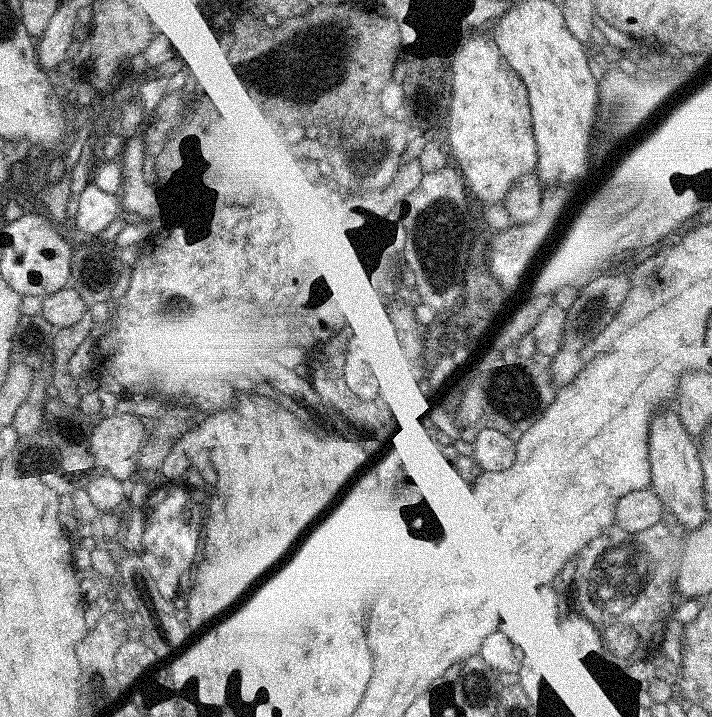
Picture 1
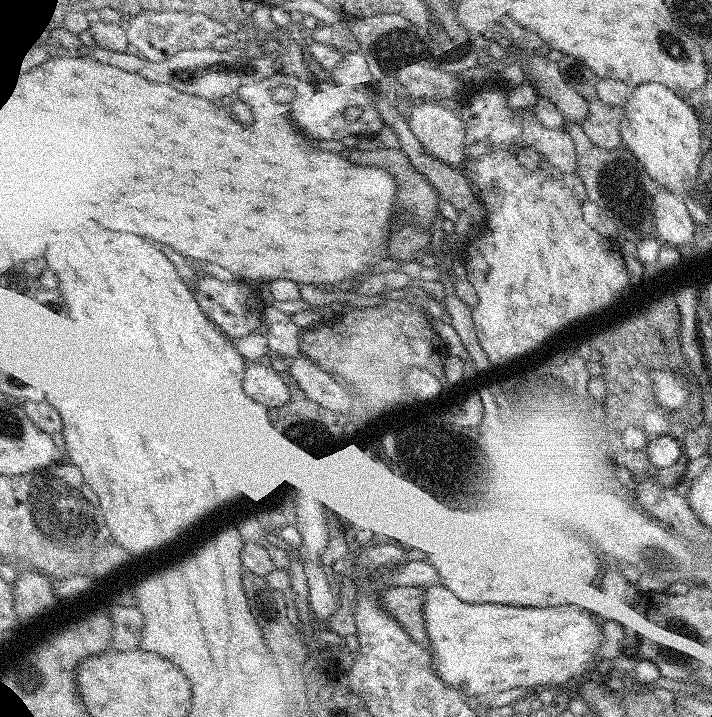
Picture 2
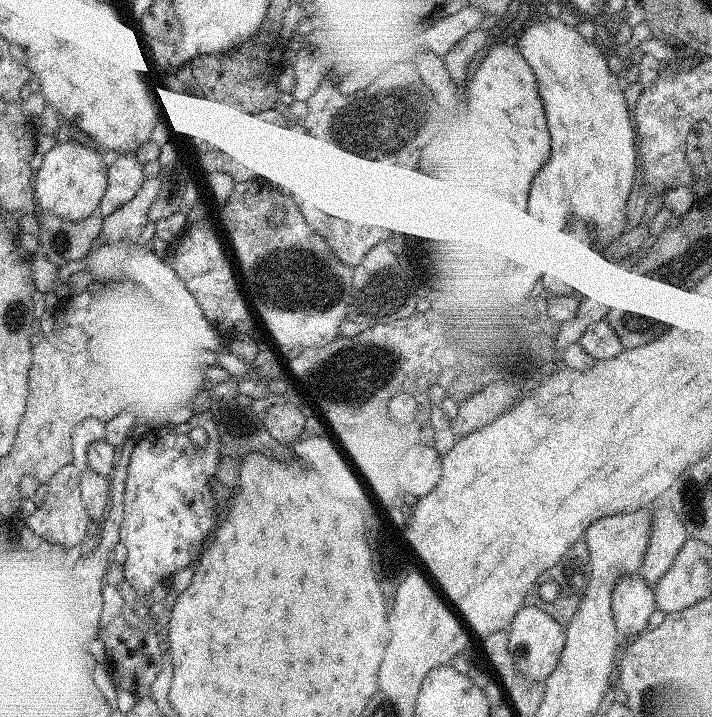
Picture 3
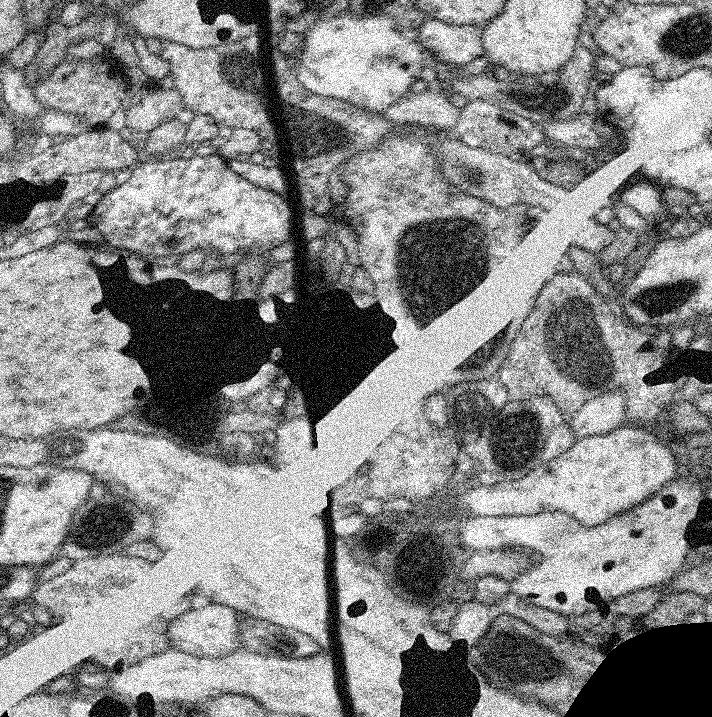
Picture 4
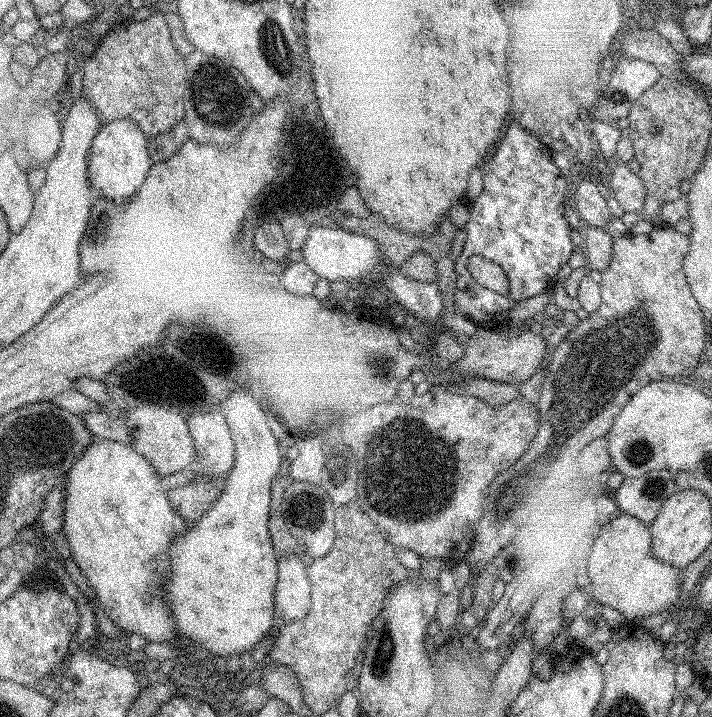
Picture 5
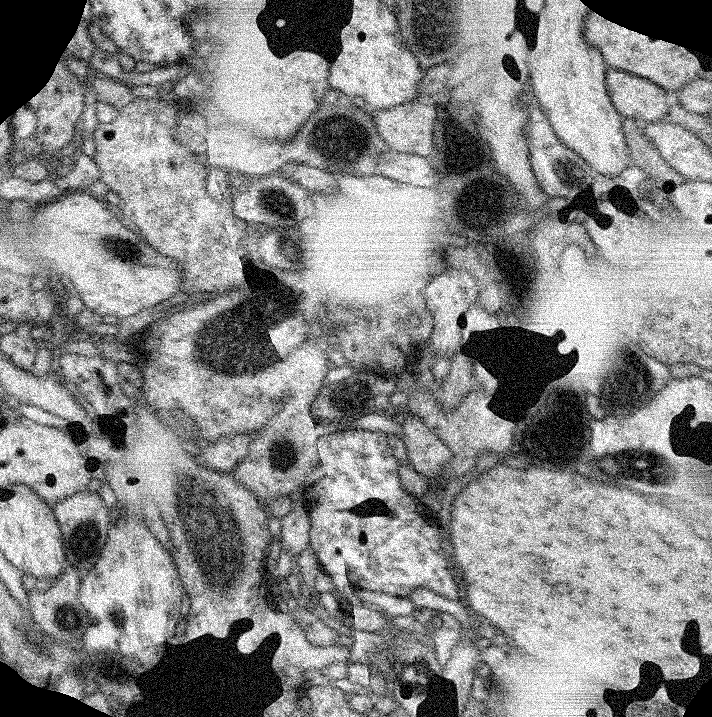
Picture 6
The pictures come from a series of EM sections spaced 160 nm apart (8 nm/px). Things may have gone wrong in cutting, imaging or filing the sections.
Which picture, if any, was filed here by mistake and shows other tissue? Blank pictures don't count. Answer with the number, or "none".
none

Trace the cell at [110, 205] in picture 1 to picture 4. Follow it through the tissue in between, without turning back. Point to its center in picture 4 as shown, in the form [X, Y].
[456, 46]

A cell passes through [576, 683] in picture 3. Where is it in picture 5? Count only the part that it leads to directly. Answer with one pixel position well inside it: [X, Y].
[15, 291]

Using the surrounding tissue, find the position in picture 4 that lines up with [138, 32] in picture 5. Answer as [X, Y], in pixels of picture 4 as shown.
[63, 608]

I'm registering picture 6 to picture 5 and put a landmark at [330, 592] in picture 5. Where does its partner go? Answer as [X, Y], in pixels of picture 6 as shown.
[199, 223]

